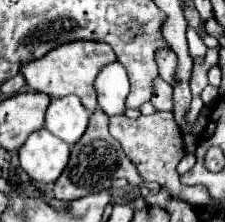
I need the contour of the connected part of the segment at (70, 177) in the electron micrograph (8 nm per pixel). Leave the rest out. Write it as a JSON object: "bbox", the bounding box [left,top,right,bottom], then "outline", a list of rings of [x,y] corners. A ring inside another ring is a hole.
{"bbox":[52,109,142,201],"outline":[[[98,109],[90,117],[86,135],[82,135],[80,143],[76,143],[72,147],[70,163],[66,165],[66,171],[62,173],[62,177],[56,181],[52,193],[56,199],[70,201],[70,199],[78,199],[78,197],[92,195],[98,191],[106,191],[106,189],[110,189],[112,181],[116,181],[120,177],[128,179],[130,185],[142,183],[140,175],[136,173],[136,167],[126,159],[124,151],[118,147],[118,141],[108,133],[108,117],[104,115],[104,111]]]}

